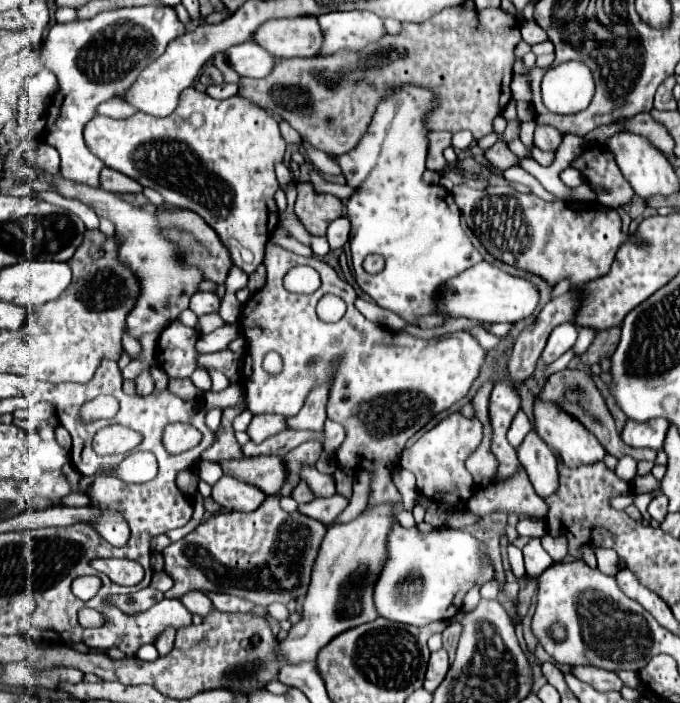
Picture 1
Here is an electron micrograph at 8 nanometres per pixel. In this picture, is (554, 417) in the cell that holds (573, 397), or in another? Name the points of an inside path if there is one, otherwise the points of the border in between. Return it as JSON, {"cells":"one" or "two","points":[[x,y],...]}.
{"cells":"two","points":[[539,395],[543,400],[556,402],[566,413],[575,417],[590,433],[596,436],[596,439],[602,444],[607,453]]}

